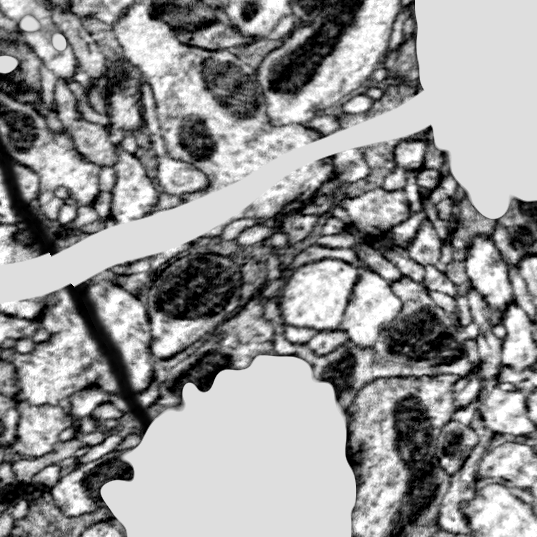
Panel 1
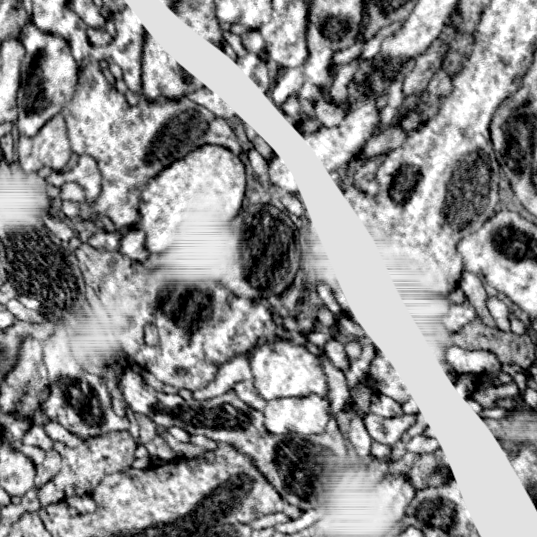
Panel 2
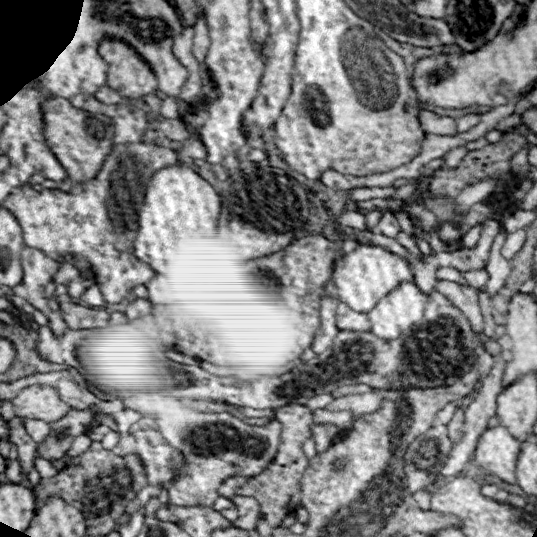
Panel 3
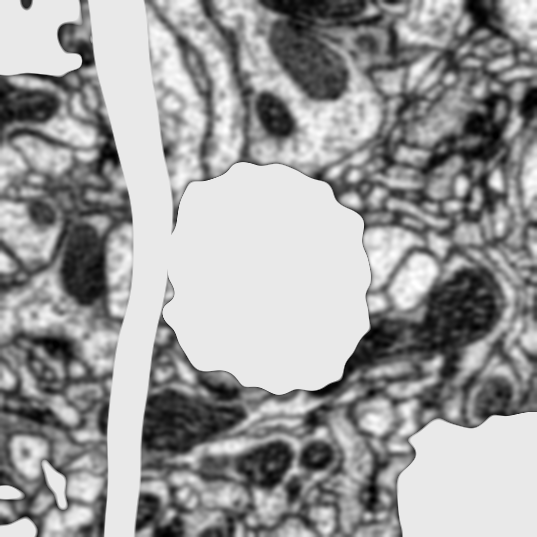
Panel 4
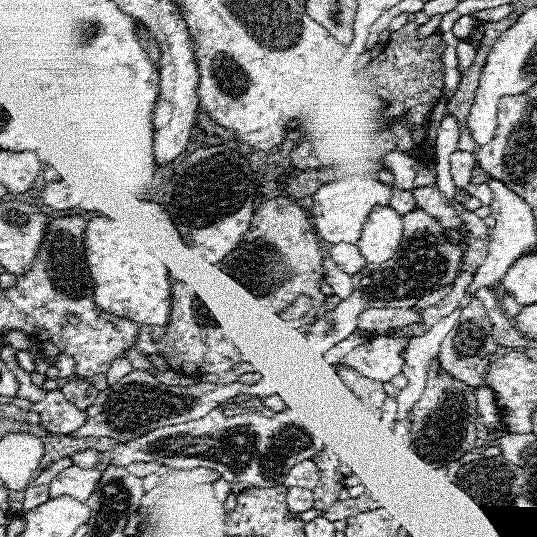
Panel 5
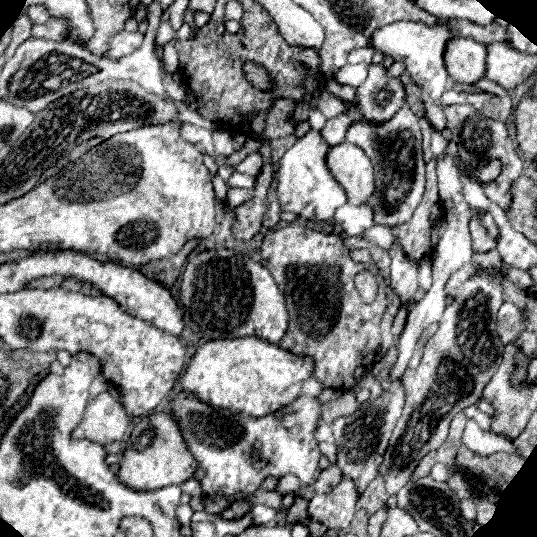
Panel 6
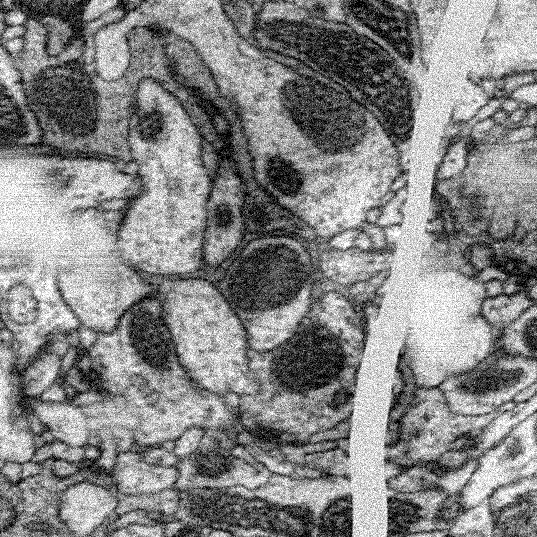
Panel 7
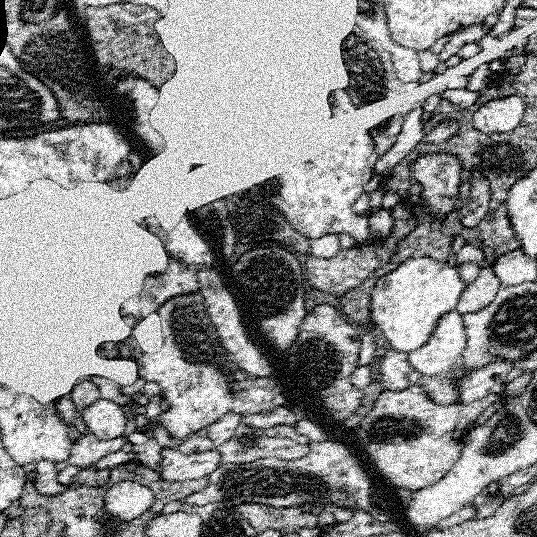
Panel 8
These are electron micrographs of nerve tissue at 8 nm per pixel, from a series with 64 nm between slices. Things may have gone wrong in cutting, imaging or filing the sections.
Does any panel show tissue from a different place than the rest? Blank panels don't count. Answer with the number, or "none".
none

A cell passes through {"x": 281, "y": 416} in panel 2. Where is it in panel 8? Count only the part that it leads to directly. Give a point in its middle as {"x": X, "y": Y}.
{"x": 447, "y": 342}

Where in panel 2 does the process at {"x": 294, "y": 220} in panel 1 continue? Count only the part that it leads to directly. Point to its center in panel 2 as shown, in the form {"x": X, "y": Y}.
{"x": 344, "y": 325}

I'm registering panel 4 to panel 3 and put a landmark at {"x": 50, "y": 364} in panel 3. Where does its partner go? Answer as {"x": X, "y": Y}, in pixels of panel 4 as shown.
{"x": 78, "y": 448}

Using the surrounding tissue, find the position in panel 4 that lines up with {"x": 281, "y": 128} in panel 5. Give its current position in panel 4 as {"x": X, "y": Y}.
{"x": 328, "y": 173}

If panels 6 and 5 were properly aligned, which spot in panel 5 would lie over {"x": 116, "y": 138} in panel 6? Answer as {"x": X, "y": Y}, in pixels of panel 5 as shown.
{"x": 302, "y": 12}

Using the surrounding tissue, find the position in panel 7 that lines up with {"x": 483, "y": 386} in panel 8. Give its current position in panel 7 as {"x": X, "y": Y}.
{"x": 504, "y": 396}

